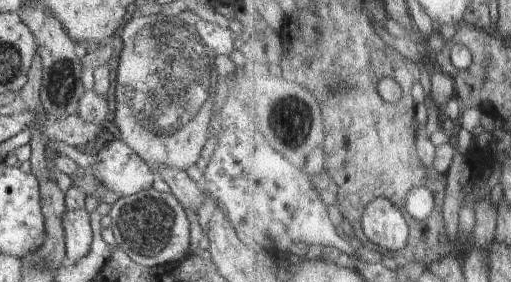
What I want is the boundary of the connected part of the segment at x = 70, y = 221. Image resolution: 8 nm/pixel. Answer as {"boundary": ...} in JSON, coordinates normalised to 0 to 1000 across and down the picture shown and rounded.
{"boundary":[[[168,745],[137,748],[123,762],[129,929],[153,933],[176,894],[182,823],[174,762]]]}

